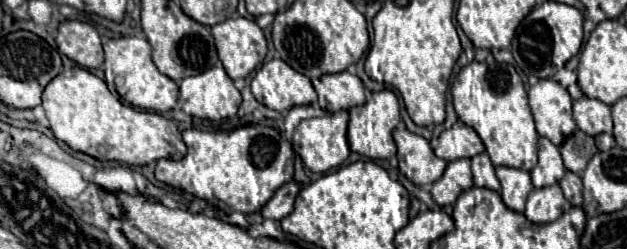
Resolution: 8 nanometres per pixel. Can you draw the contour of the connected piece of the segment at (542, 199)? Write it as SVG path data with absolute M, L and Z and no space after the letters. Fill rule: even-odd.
M552 184L552 186L536 188L530 192L524 214L530 222L544 224L544 222L552 222L560 218L560 214L564 212L567 205L562 188L558 184Z

